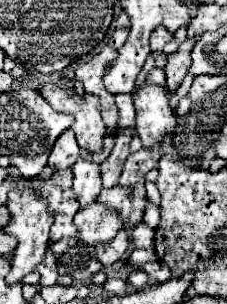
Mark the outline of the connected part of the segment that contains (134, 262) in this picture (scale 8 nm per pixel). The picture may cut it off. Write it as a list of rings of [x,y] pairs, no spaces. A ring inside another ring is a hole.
[[[150,247],[150,249],[134,249],[130,253],[130,265],[132,265],[132,269],[140,269],[148,261],[158,261],[158,255],[154,253],[154,247]]]

